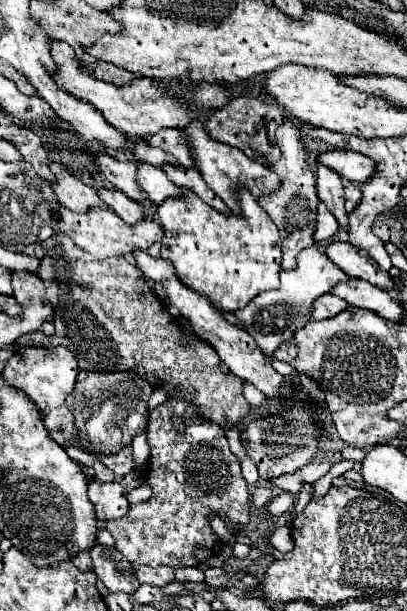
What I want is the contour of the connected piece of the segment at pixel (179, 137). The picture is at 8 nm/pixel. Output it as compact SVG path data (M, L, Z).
M161 130L153 136L147 136L147 142L151 146L157 146L157 148L163 148L165 152L173 154L177 158L177 162L185 168L193 168L195 166L195 160L193 160L193 154L185 142L185 134L181 130Z

